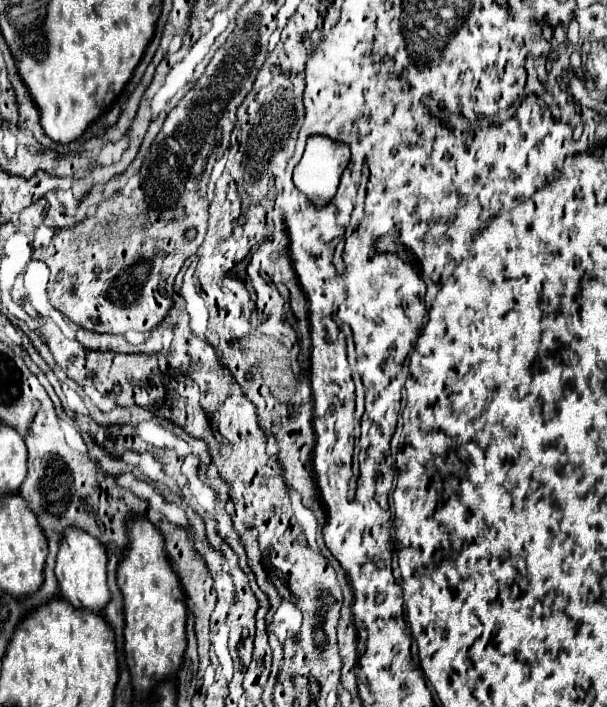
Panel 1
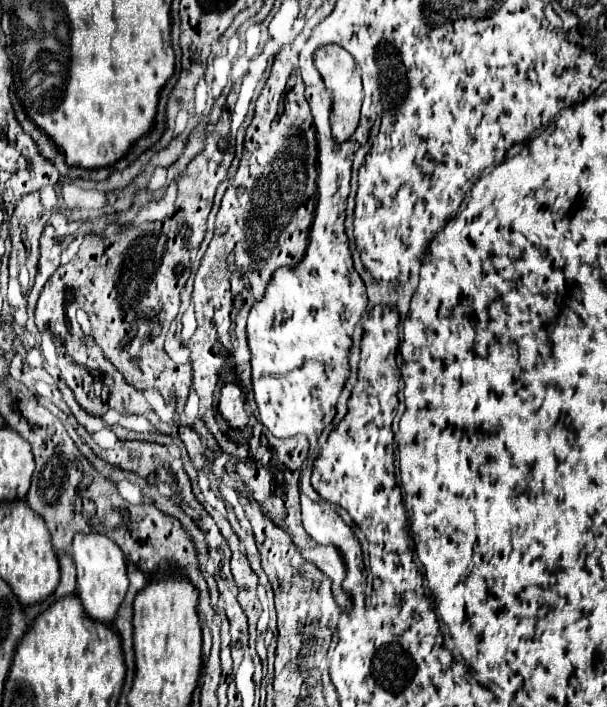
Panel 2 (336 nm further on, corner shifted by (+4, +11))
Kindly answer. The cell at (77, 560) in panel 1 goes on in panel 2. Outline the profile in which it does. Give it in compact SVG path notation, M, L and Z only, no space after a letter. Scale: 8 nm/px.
M80 534L72 542L72 558L78 570L78 588L76 594L80 596L84 610L100 620L100 622L112 622L120 602L126 596L128 590L128 578L126 578L126 560L122 550L114 540L102 534Z

